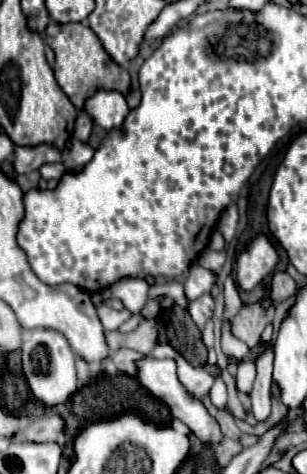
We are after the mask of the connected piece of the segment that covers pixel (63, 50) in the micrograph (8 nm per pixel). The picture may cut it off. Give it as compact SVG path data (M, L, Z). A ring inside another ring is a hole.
M50 22L46 26L44 40L56 54L56 62L54 62L56 80L76 108L82 108L84 100L90 94L94 94L94 90L98 90L98 88L118 90L122 94L128 92L128 88L130 88L128 72L124 72L122 66L118 66L106 54L98 36L92 32L92 28L84 26L82 22L74 22L74 24L54 24L54 22Z

